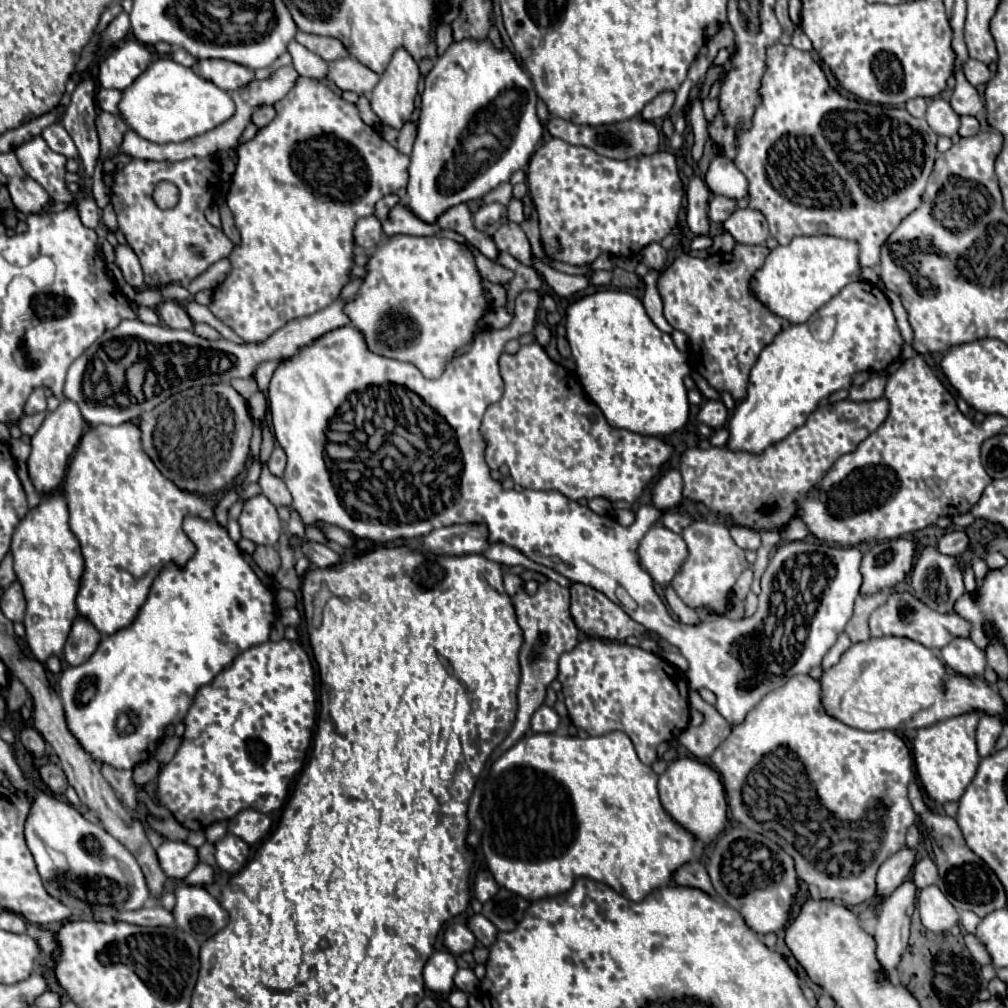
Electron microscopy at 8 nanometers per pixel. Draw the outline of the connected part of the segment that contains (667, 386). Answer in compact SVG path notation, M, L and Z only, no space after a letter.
M609 288L574 300L566 308L566 338L572 348L580 382L610 426L646 436L668 436L686 424L688 394L684 376L690 372L688 356L676 348L670 334L656 328L636 296Z

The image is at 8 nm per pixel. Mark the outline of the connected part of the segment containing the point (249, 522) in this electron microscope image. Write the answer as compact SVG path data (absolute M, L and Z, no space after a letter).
M258 494L246 500L240 514L242 536L252 540L254 544L276 546L280 538L280 518L276 506L264 496Z

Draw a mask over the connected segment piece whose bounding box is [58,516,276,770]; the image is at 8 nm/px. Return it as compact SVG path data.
M186 516L184 518L184 532L186 536L192 540L192 544L196 546L196 554L180 568L176 566L174 562L170 562L168 566L164 566L164 570L154 578L152 586L150 586L150 594L146 598L146 602L140 606L134 622L126 628L120 628L118 632L114 634L108 634L108 636L102 636L96 652L80 666L68 666L68 668L62 670L60 673L60 679L58 682L59 695L64 702L65 716L69 730L72 730L72 734L76 734L78 742L84 746L84 750L88 750L88 754L92 754L94 760L102 760L106 764L112 764L116 768L124 768L124 770L132 770L136 764L144 762L144 758L152 756L156 752L156 746L160 744L162 736L164 736L164 730L168 724L178 724L184 720L188 708L192 706L194 702L194 696L196 696L196 690L208 682L214 680L216 674L220 674L224 668L228 668L232 664L232 660L242 654L244 650L248 650L250 646L256 646L256 644L262 644L262 642L268 642L268 636L270 636L270 628L276 620L276 606L274 606L274 594L260 582L260 578L256 576L256 572L252 570L252 566L244 560L244 554L240 552L240 548L236 546L236 542L228 536L228 530L224 526L218 524L216 518L212 520L204 520L200 516Z

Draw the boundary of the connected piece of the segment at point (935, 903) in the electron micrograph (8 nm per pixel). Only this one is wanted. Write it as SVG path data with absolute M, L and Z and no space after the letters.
M936 886L920 890L918 912L922 924L932 932L948 932L954 924L958 924L958 912Z

